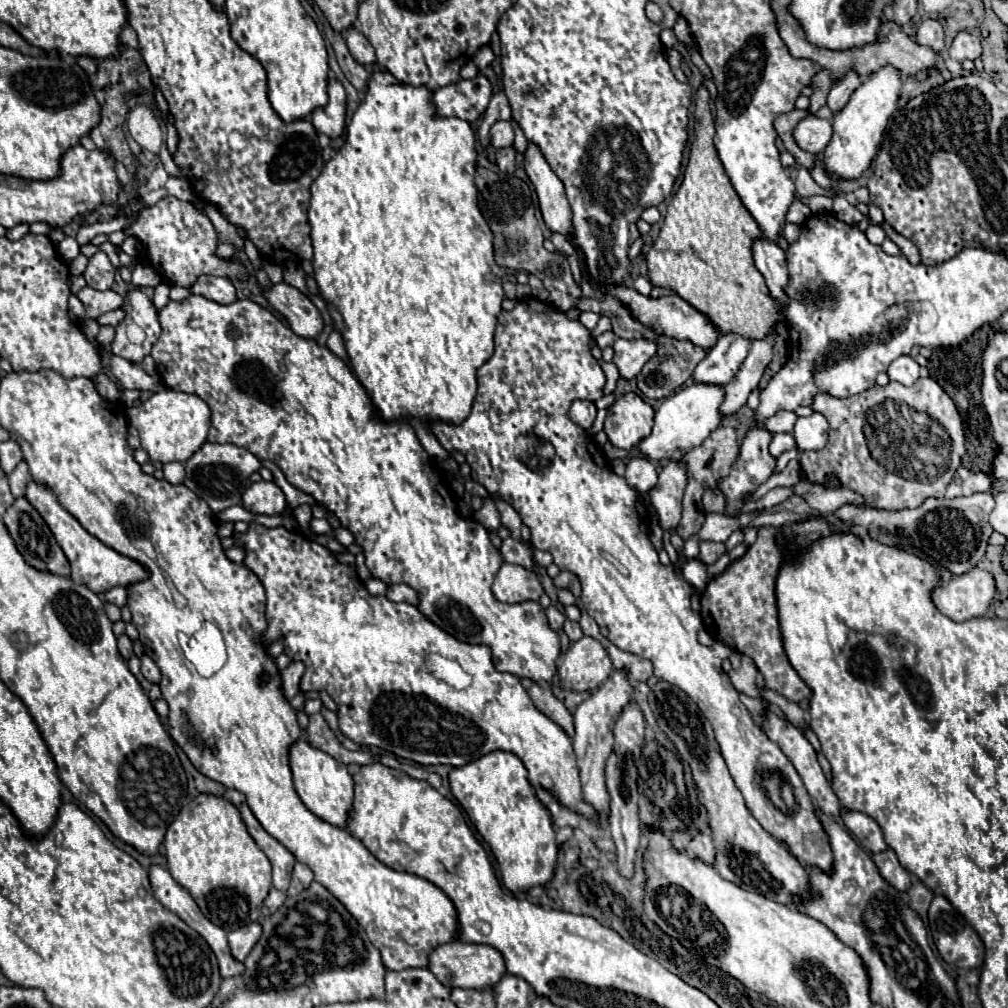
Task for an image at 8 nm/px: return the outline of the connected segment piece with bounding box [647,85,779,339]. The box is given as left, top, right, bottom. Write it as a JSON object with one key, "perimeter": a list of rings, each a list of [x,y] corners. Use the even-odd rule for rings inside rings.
{"perimeter":[[[701,85],[693,99],[695,99],[695,113],[693,113],[695,139],[691,143],[691,155],[689,155],[689,163],[685,169],[685,179],[667,207],[667,215],[663,219],[663,227],[659,231],[657,241],[653,243],[651,251],[647,253],[649,279],[653,285],[675,289],[677,295],[681,295],[695,309],[705,313],[719,327],[721,333],[733,331],[747,339],[761,339],[771,331],[773,323],[779,319],[779,313],[769,295],[765,279],[753,263],[751,245],[753,245],[753,237],[761,239],[761,229],[755,223],[755,219],[751,217],[751,213],[745,209],[745,205],[741,203],[715,151],[715,145],[713,145],[715,127],[713,127],[707,87]]]}

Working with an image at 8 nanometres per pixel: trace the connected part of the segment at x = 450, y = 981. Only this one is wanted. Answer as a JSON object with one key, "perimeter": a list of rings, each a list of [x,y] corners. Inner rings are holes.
{"perimeter":[[[453,941],[437,947],[429,955],[429,969],[445,987],[461,987],[461,989],[495,987],[501,981],[501,977],[507,973],[505,957],[495,947],[481,943],[463,943],[463,941]]]}

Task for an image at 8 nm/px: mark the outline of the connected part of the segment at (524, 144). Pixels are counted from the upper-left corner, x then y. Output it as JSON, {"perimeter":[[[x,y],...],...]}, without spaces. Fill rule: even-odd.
{"perimeter":[[[511,121],[513,123],[513,129],[515,129],[515,143],[513,143],[513,147],[515,147],[515,151],[519,151],[521,155],[525,155],[525,151],[527,151],[527,147],[529,147],[529,141],[525,139],[525,135],[523,135],[523,131],[519,129],[519,125],[515,123],[515,121]]]}

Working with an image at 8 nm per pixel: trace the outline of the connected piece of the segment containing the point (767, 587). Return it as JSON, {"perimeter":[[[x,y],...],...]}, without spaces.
{"perimeter":[[[761,527],[757,541],[747,549],[747,553],[709,581],[707,589],[701,593],[701,617],[707,633],[715,641],[733,647],[755,661],[765,679],[765,687],[781,693],[789,701],[799,703],[809,693],[809,687],[787,661],[775,605],[775,577],[781,563],[791,559],[791,553],[779,549],[775,543],[775,533],[775,527]]]}

